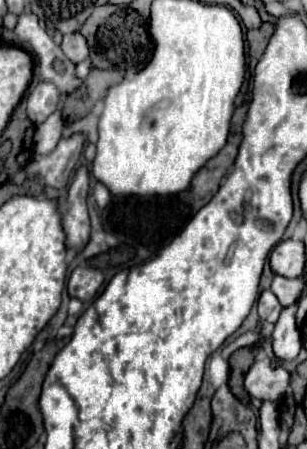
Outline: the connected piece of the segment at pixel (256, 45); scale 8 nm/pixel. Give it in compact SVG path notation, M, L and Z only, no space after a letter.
M264 22L258 30L248 30L246 42L248 42L248 48L250 48L252 60L260 60L260 56L264 54L264 50L266 50L274 32L276 32L276 26L270 24L270 22Z

